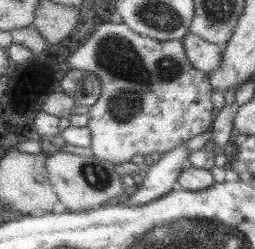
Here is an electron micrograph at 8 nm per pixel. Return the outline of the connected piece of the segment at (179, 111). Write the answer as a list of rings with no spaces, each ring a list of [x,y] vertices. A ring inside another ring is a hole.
[[[111,21],[89,24],[90,30],[73,53],[63,52],[63,69],[86,70],[100,80],[100,95],[88,110],[90,149],[101,160],[117,164],[129,162],[131,156],[171,151],[181,142],[210,130],[215,110],[209,101],[211,85],[204,72],[197,70],[184,53],[180,40],[156,40]]]

